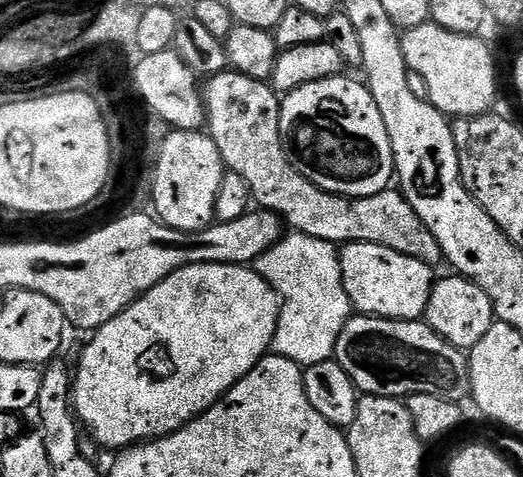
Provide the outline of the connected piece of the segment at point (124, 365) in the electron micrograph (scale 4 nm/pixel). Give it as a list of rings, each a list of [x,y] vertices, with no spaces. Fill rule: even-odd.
[[[249,265],[236,266],[225,271],[226,278],[198,279],[198,274],[200,270],[196,266],[180,268],[172,272],[172,276],[160,280],[160,284],[156,284],[146,294],[141,294],[129,308],[120,312],[120,316],[108,320],[108,324],[93,331],[91,338],[94,339],[83,348],[78,370],[76,366],[72,374],[72,409],[79,423],[84,427],[85,433],[93,438],[99,447],[106,449],[107,446],[108,449],[114,450],[113,452],[121,452],[144,442],[153,442],[155,438],[163,438],[184,428],[189,422],[208,412],[208,408],[217,404],[240,379],[248,376],[248,372],[252,372],[252,368],[256,368],[258,361],[266,357],[273,347],[274,333],[278,327],[275,293],[268,280],[264,280],[257,269]]]

